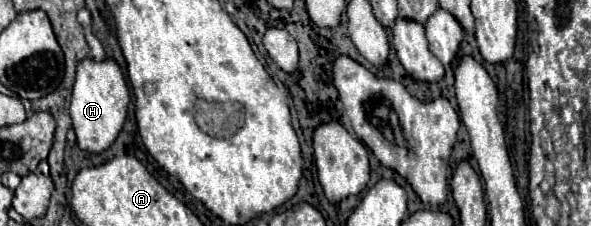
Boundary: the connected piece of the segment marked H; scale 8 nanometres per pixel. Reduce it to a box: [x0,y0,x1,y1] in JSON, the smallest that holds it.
[70,58,130,154]

